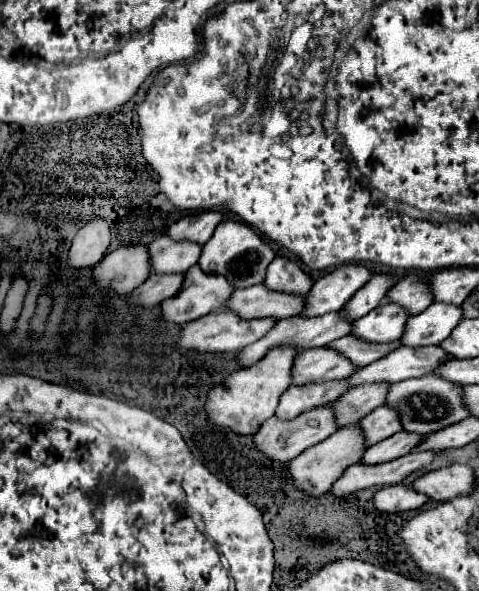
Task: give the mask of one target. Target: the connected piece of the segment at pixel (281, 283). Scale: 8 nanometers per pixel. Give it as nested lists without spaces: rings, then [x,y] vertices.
[[[277,256],[267,268],[265,284],[271,290],[287,292],[287,294],[307,294],[313,286],[313,278],[303,272],[303,268],[285,256]]]

